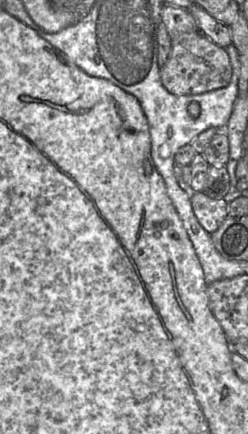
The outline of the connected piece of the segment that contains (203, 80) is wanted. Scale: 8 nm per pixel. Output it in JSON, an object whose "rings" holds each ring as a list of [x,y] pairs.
{"rings":[[[200,31],[171,40],[171,52],[166,64],[160,68],[163,86],[171,94],[198,95],[226,87],[232,77],[232,66],[225,48],[215,44]]]}

